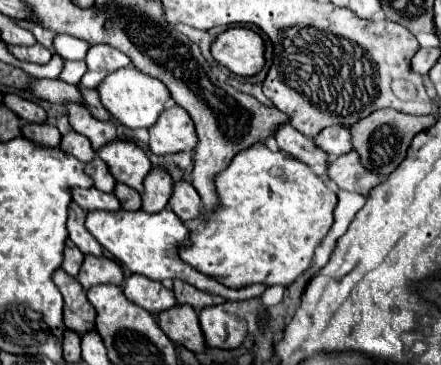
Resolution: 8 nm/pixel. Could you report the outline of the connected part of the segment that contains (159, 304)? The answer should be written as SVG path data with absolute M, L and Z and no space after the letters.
M131 274L125 282L123 292L131 302L135 302L137 306L145 308L151 314L159 314L161 310L177 306L173 290L165 288L161 282L147 280L141 274Z

